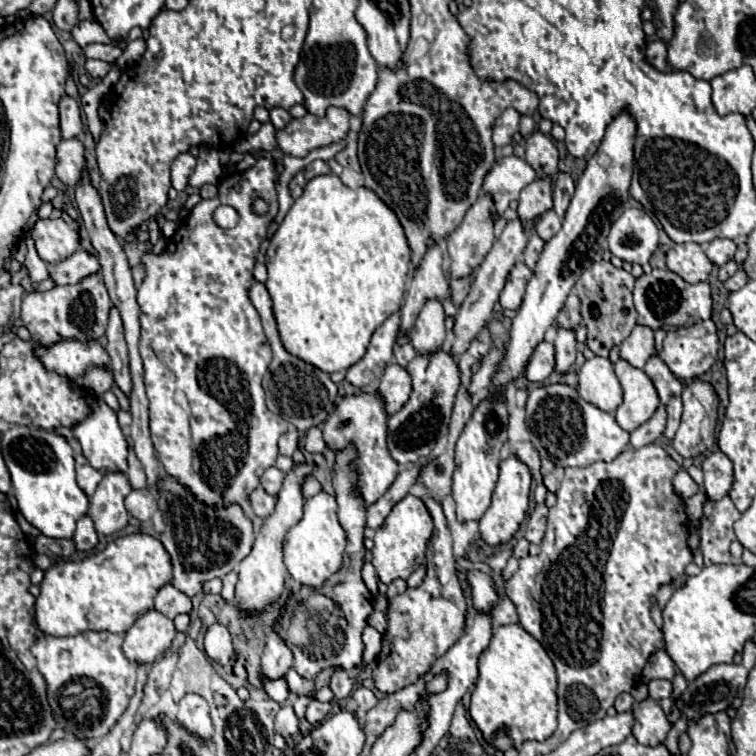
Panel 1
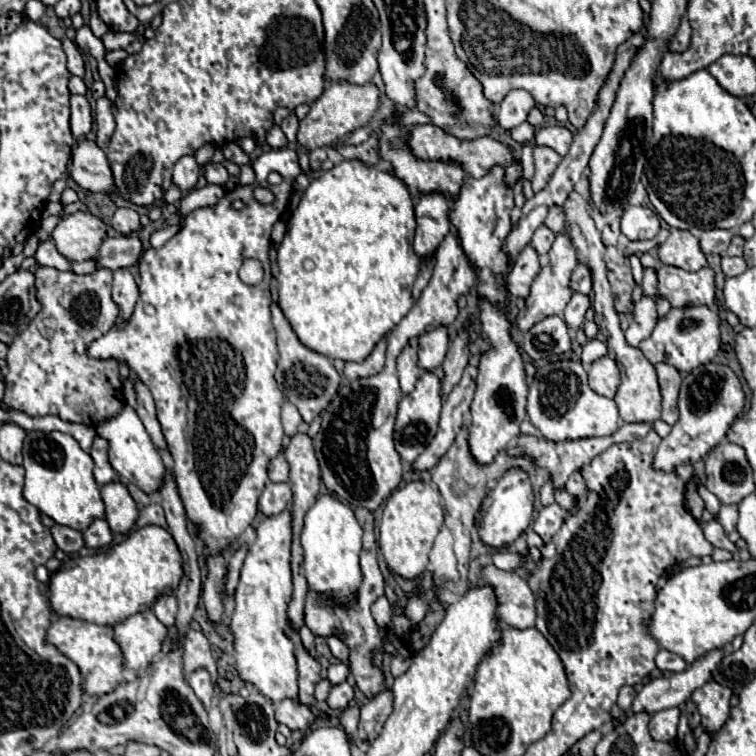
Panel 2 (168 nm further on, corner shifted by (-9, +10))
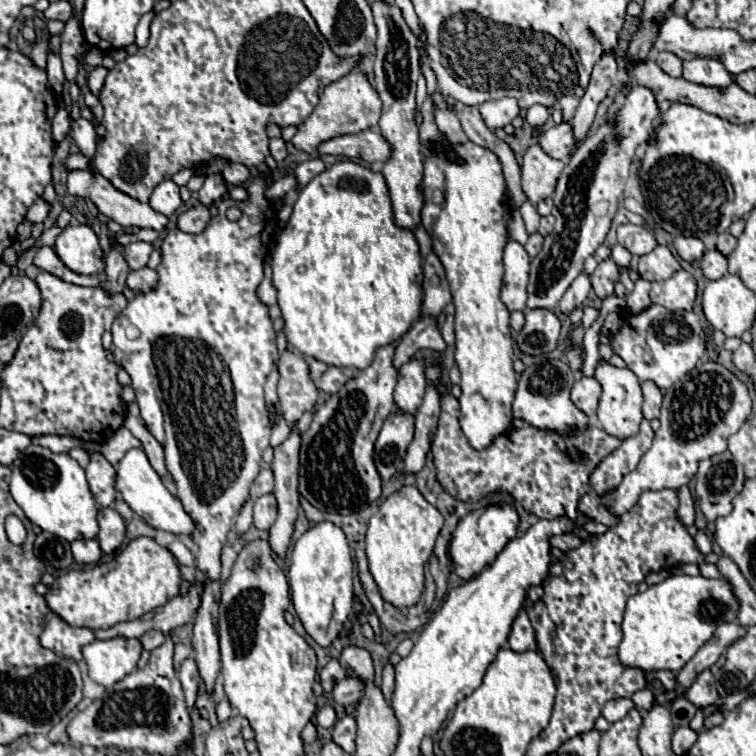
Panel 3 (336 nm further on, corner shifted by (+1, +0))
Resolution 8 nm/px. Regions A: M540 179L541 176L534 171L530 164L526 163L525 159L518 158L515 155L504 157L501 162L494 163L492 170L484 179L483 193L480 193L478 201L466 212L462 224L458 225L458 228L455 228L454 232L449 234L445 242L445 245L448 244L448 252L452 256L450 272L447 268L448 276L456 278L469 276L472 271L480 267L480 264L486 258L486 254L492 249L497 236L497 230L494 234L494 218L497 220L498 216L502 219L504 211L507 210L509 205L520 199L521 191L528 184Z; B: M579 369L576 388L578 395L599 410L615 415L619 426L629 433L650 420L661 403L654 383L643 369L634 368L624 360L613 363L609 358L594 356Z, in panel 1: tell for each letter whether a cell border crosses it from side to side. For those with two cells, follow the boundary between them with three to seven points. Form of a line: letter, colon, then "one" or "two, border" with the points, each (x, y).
A: two, border (483, 192), (487, 191), (492, 196), (494, 210), (497, 215)
B: two, border (613, 363), (614, 373), (622, 389), (622, 400), (615, 409), (615, 414)

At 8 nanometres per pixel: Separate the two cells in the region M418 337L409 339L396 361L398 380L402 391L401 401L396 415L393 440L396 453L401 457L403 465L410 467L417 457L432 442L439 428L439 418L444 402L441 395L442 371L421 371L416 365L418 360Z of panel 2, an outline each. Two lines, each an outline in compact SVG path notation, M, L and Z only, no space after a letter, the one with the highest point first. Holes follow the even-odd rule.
M412 337L397 357L396 367L402 395L409 394L415 389L416 382L420 377L420 373L422 373L416 365L418 351L418 337Z
M422 371L416 382L415 389L409 394L404 394L399 402L396 415L393 440L396 453L401 457L403 465L410 467L417 457L425 451L427 445L432 442L439 428L439 418L444 402L441 395L442 371Z

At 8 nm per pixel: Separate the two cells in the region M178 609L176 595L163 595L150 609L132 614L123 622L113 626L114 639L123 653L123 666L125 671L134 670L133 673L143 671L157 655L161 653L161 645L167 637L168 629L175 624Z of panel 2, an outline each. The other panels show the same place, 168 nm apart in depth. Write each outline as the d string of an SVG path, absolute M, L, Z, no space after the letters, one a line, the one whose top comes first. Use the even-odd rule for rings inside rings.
M163 595L162 598L158 598L157 602L151 607L155 617L159 619L159 622L168 629L175 624L178 602L176 602L176 595Z
M152 609L132 614L113 626L114 639L123 653L125 671L143 671L157 655L167 637L168 628L155 617Z

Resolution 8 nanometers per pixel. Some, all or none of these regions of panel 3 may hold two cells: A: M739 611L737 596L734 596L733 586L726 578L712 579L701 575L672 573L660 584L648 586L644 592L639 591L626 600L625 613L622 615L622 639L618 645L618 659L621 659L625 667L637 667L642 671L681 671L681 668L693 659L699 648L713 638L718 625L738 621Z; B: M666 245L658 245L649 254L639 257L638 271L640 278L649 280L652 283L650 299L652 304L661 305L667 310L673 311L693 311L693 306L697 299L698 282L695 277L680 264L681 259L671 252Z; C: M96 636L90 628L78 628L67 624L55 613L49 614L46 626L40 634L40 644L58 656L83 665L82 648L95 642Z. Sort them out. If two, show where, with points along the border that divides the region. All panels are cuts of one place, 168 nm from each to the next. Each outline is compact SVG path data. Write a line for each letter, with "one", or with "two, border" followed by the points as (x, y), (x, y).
A: one
B: two, border (682, 269), (679, 269), (671, 276), (655, 280), (652, 283)
C: one

